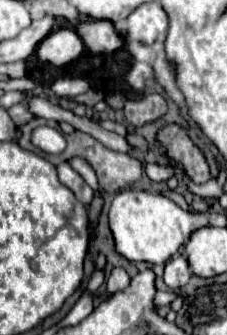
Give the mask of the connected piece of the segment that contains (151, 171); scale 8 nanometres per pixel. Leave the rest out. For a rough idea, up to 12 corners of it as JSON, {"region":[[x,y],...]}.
{"region":[[145,163],[143,171],[151,181],[167,181],[175,175],[173,165]]}

